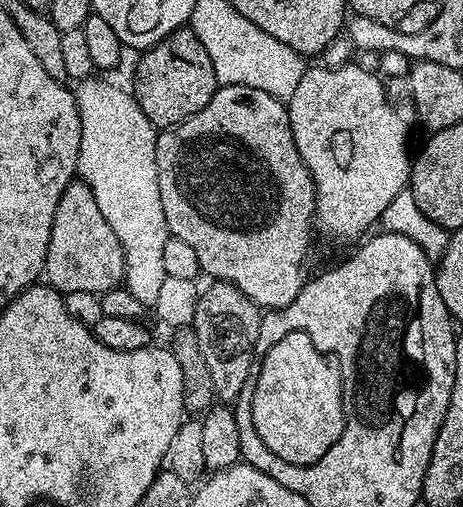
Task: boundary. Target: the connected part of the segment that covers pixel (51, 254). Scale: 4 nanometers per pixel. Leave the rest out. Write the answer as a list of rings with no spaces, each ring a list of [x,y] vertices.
[[[73,179],[58,199],[54,223],[50,227],[50,247],[46,251],[43,280],[60,293],[96,293],[117,288],[124,280],[124,252],[118,235],[110,231],[110,223],[98,211],[94,191],[85,181]]]

